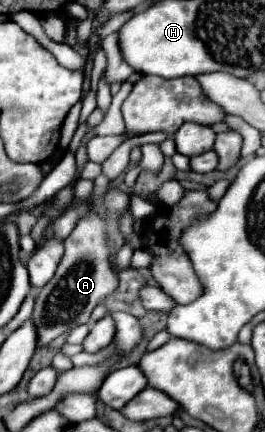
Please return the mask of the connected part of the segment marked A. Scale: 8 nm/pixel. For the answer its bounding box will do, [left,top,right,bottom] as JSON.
[31,187,129,347]

